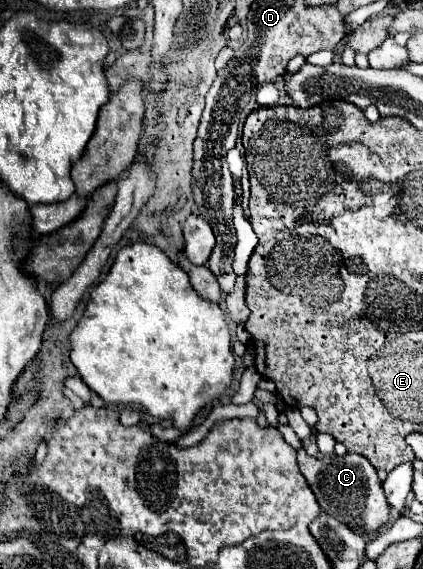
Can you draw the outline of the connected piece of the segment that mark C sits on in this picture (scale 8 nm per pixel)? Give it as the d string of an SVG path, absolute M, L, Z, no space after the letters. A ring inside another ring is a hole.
M300 448L298 466L304 478L308 480L308 486L316 494L322 510L332 514L340 522L368 534L378 530L388 520L388 502L386 502L382 484L376 476L376 468L366 458L350 452L346 456L328 454L328 456L312 458L306 454L304 448Z

